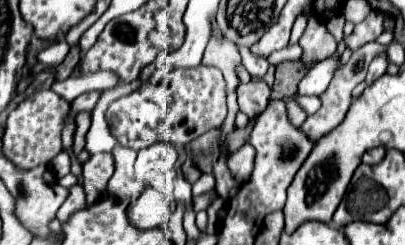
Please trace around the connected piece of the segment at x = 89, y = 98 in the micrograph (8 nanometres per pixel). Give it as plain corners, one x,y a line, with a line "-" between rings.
94,90
94,92
86,92
86,94
78,96
72,102
72,116
76,116
80,110
92,110
102,94
104,94
102,90

